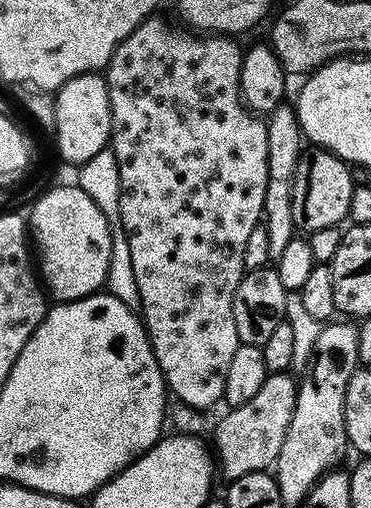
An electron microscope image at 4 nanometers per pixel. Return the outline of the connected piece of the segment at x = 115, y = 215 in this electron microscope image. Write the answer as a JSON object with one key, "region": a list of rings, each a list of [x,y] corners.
{"region":[[[106,150],[95,154],[95,158],[87,158],[85,164],[76,169],[76,187],[81,188],[103,210],[107,222],[111,227],[111,266],[107,266],[107,278],[105,288],[108,295],[119,298],[131,309],[137,310],[141,307],[139,298],[139,286],[135,286],[135,266],[131,266],[131,246],[127,246],[127,234],[123,230],[121,223],[121,211],[119,202],[121,201],[121,187],[119,186],[119,166],[115,162],[115,154],[112,150]]]}

